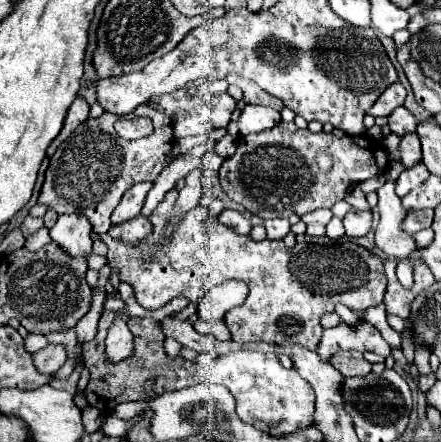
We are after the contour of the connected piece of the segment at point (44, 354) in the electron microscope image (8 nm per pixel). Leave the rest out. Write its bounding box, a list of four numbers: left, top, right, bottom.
[32,344,66,374]

